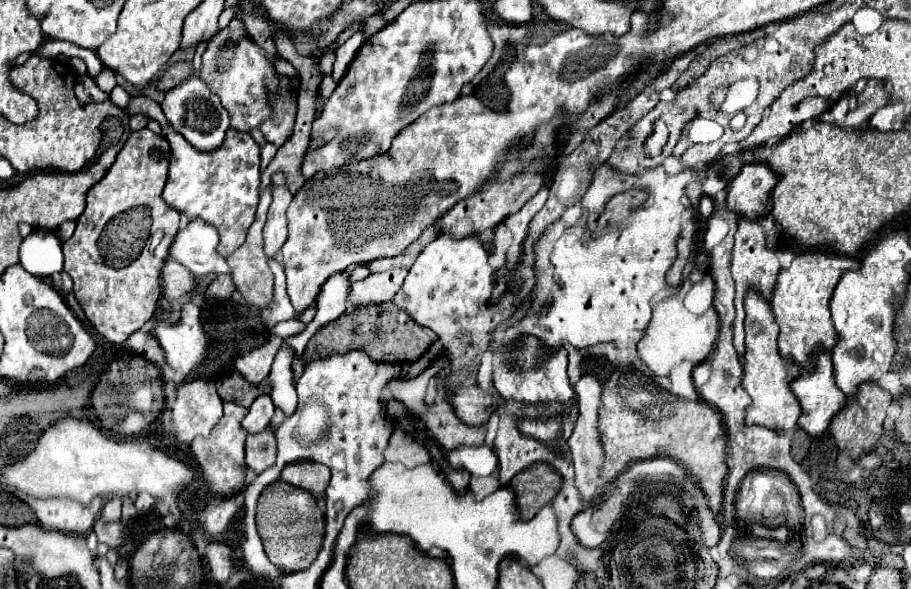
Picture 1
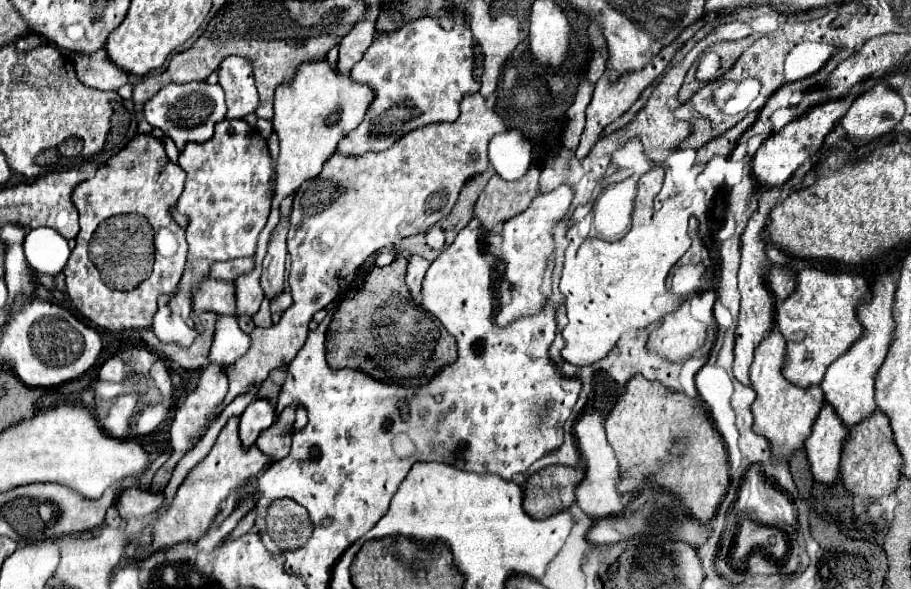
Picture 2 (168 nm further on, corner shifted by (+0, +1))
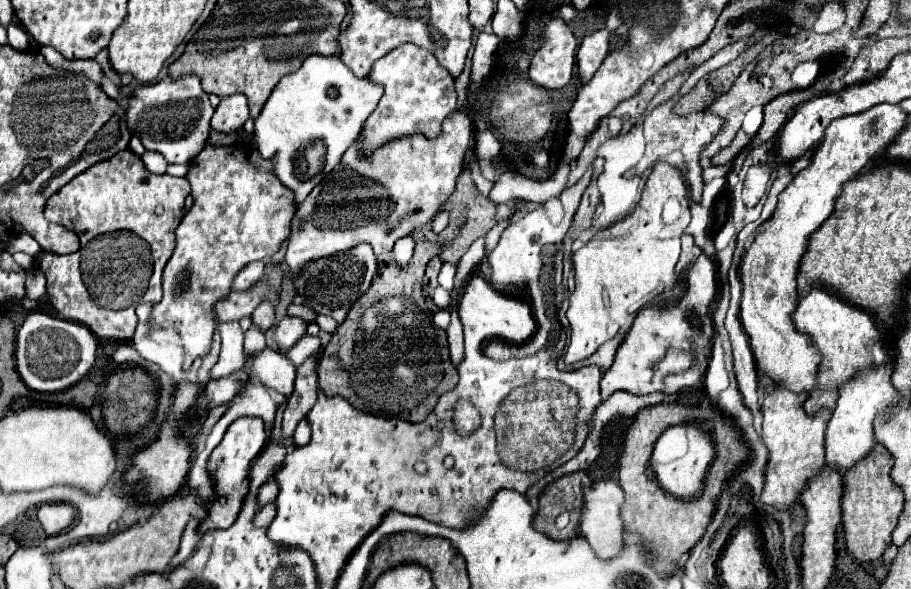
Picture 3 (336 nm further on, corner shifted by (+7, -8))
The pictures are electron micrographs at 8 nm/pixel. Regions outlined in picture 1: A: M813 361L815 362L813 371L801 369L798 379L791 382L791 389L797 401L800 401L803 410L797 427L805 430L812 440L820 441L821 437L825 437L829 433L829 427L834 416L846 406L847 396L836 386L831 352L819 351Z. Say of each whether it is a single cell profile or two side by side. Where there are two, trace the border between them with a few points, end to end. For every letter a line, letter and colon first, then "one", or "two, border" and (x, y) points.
A: one

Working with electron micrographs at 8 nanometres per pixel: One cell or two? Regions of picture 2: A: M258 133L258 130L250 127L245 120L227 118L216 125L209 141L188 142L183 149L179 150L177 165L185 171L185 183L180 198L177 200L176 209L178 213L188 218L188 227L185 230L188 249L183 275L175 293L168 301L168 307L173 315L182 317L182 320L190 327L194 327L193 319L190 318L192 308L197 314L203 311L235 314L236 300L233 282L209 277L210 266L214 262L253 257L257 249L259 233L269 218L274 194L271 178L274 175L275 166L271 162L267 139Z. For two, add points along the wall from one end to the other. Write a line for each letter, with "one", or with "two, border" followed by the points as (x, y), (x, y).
A: two, border (208, 277), (205, 277), (194, 289), (192, 293), (193, 307)

